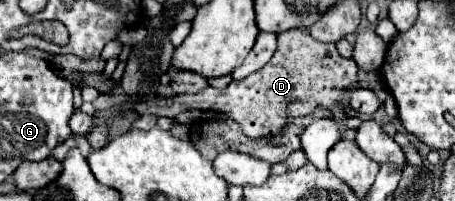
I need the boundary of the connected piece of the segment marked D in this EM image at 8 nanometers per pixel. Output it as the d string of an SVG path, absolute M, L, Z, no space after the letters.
M288 31L288 33L278 35L278 49L276 49L274 57L262 69L254 71L250 77L246 77L242 81L232 81L226 89L206 87L198 95L176 95L172 99L156 97L156 99L140 103L138 109L140 109L140 113L150 113L156 117L176 117L178 113L188 111L188 109L220 111L220 113L226 113L228 117L232 117L242 127L242 133L246 137L262 139L262 137L276 137L288 123L292 123L292 119L296 119L300 115L312 115L316 109L328 111L328 99L336 99L336 95L340 91L354 89L356 85L358 85L358 67L352 59L340 57L340 53L336 51L336 45L332 45L332 43L324 45L322 41L316 41L306 31Z

